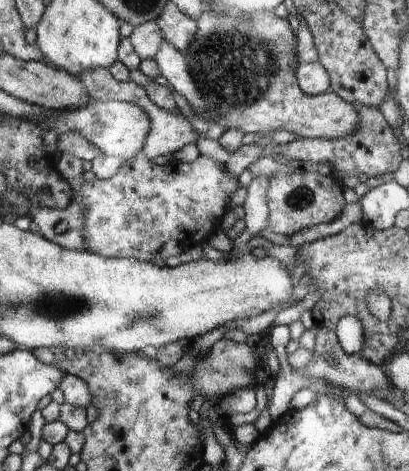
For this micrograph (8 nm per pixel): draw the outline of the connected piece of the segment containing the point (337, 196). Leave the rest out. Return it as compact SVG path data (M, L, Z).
M301 166L291 173L273 176L267 188L268 229L291 237L303 228L333 222L339 218L346 205L342 187L331 175L324 176L316 171L307 171Z

